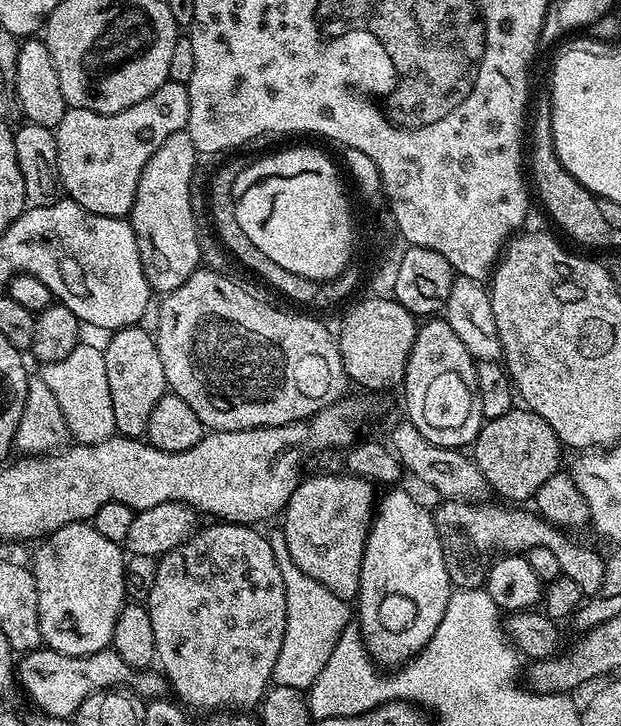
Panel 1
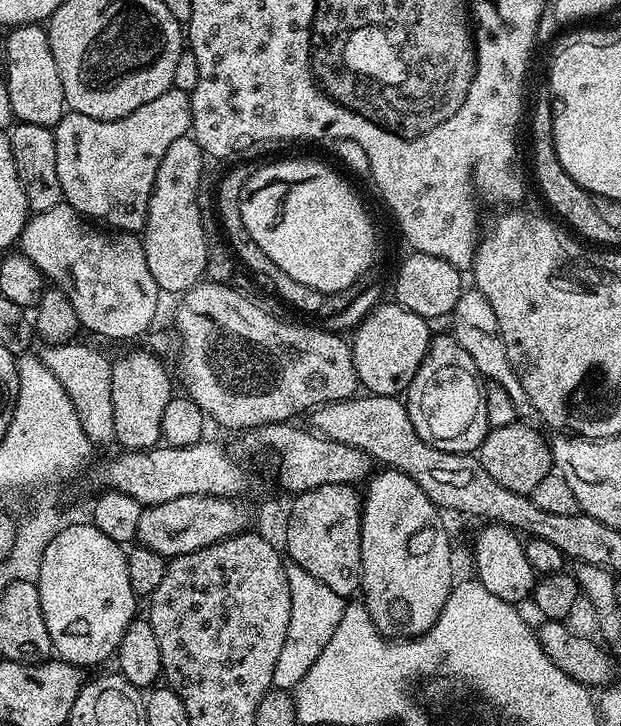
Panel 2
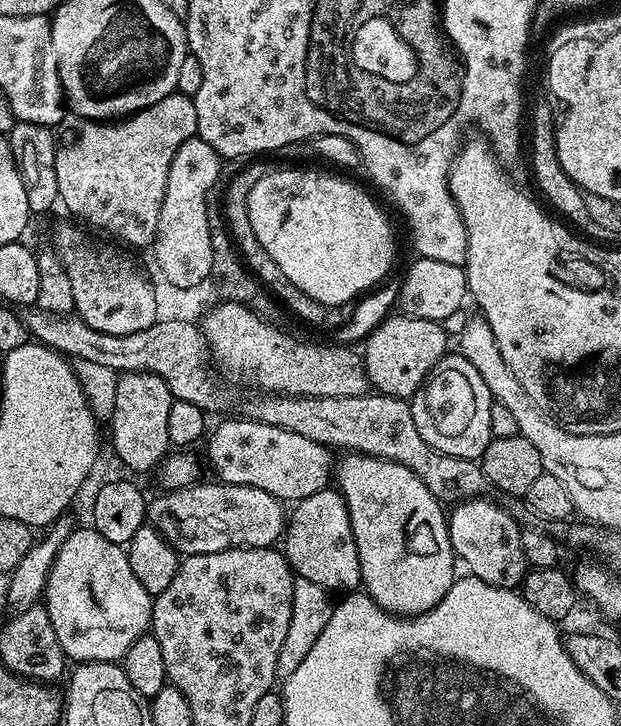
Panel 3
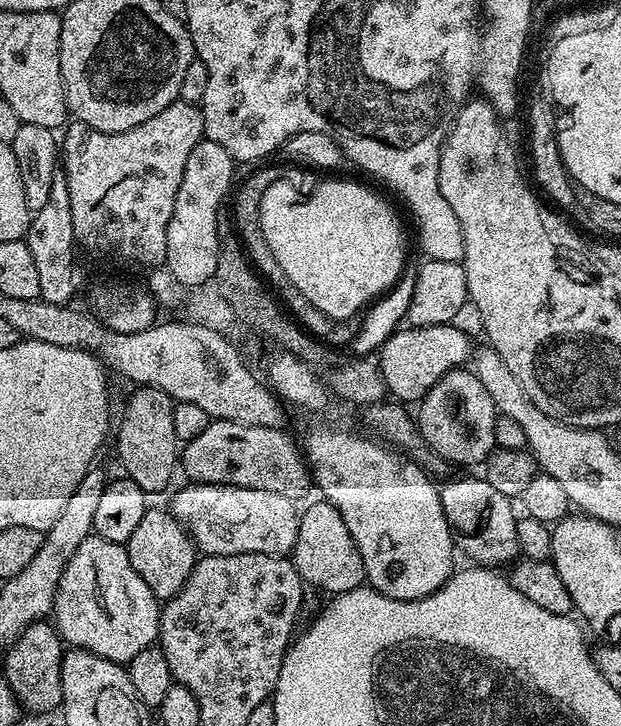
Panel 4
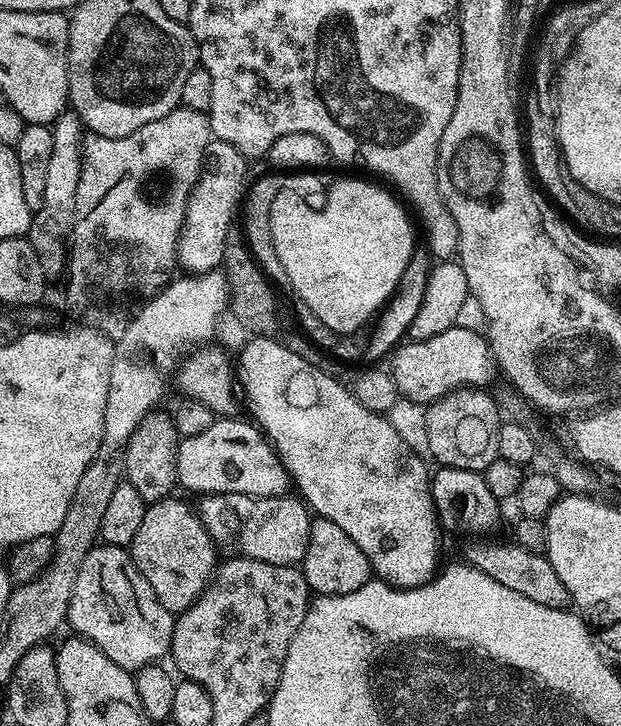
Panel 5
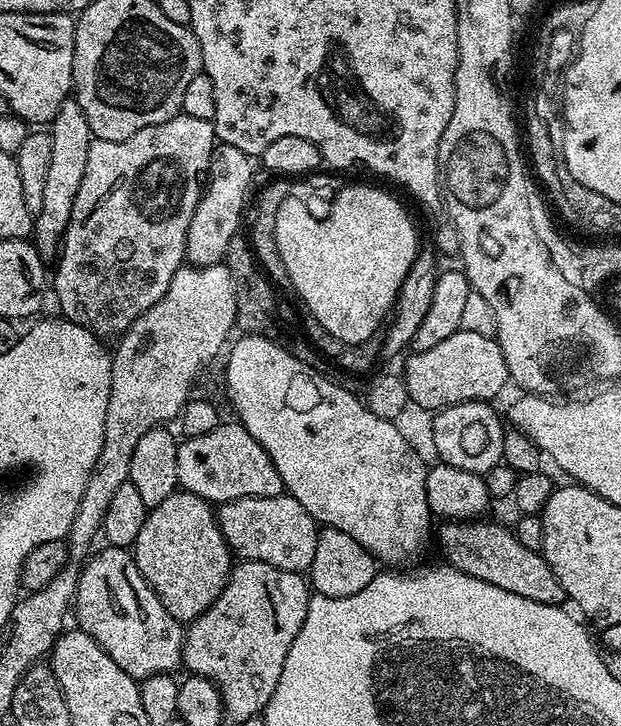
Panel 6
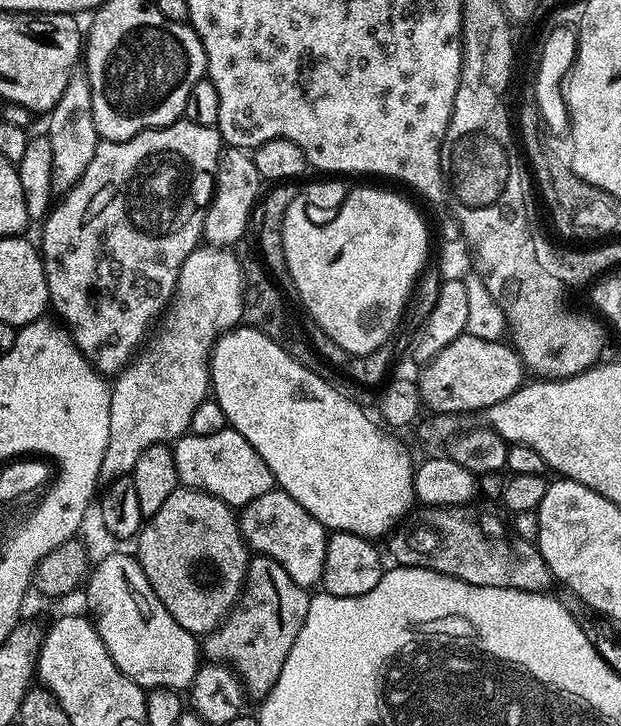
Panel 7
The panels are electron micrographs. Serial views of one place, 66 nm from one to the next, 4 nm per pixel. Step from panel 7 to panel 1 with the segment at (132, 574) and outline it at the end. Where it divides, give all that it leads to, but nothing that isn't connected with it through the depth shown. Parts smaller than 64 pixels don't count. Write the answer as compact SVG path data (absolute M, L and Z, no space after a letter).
M91 523L67 524L43 537L36 561L30 564L38 586L38 626L41 641L55 652L67 656L89 656L105 651L112 643L114 622L126 603L124 594L125 553L121 545L110 542Z

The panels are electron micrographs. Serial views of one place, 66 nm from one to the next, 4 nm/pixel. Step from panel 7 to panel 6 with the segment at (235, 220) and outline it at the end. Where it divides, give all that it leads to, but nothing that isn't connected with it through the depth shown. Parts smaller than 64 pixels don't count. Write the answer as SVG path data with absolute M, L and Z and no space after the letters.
M217 143L213 148L210 175L203 185L200 201L194 210L194 216L190 218L190 230L186 234L184 255L189 265L201 268L219 264L227 257L230 238L234 238L241 231L240 219L243 216L245 219L246 205L253 191L252 164L253 157L238 150L238 146Z

